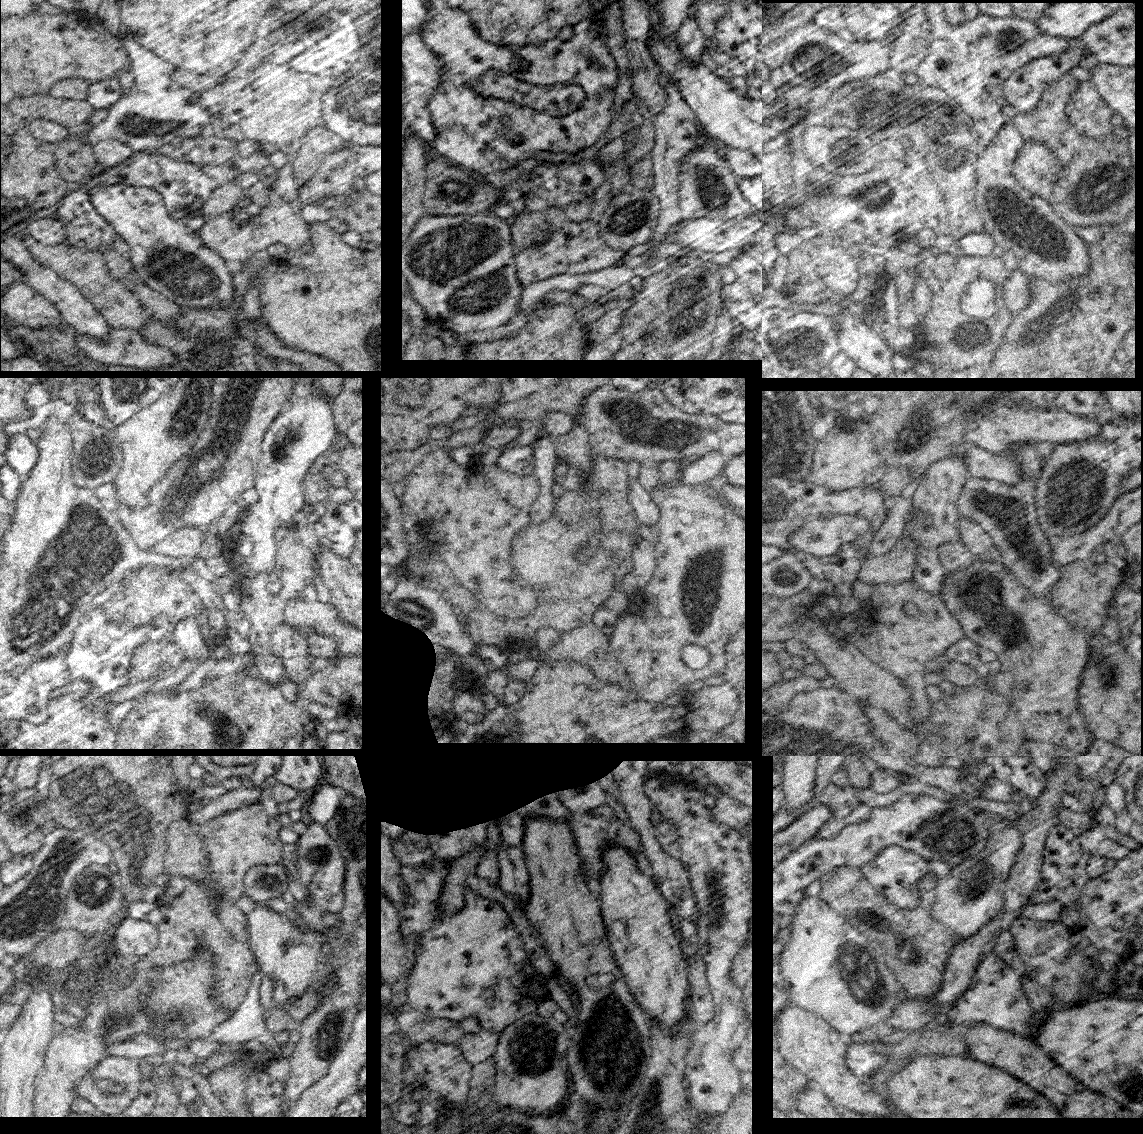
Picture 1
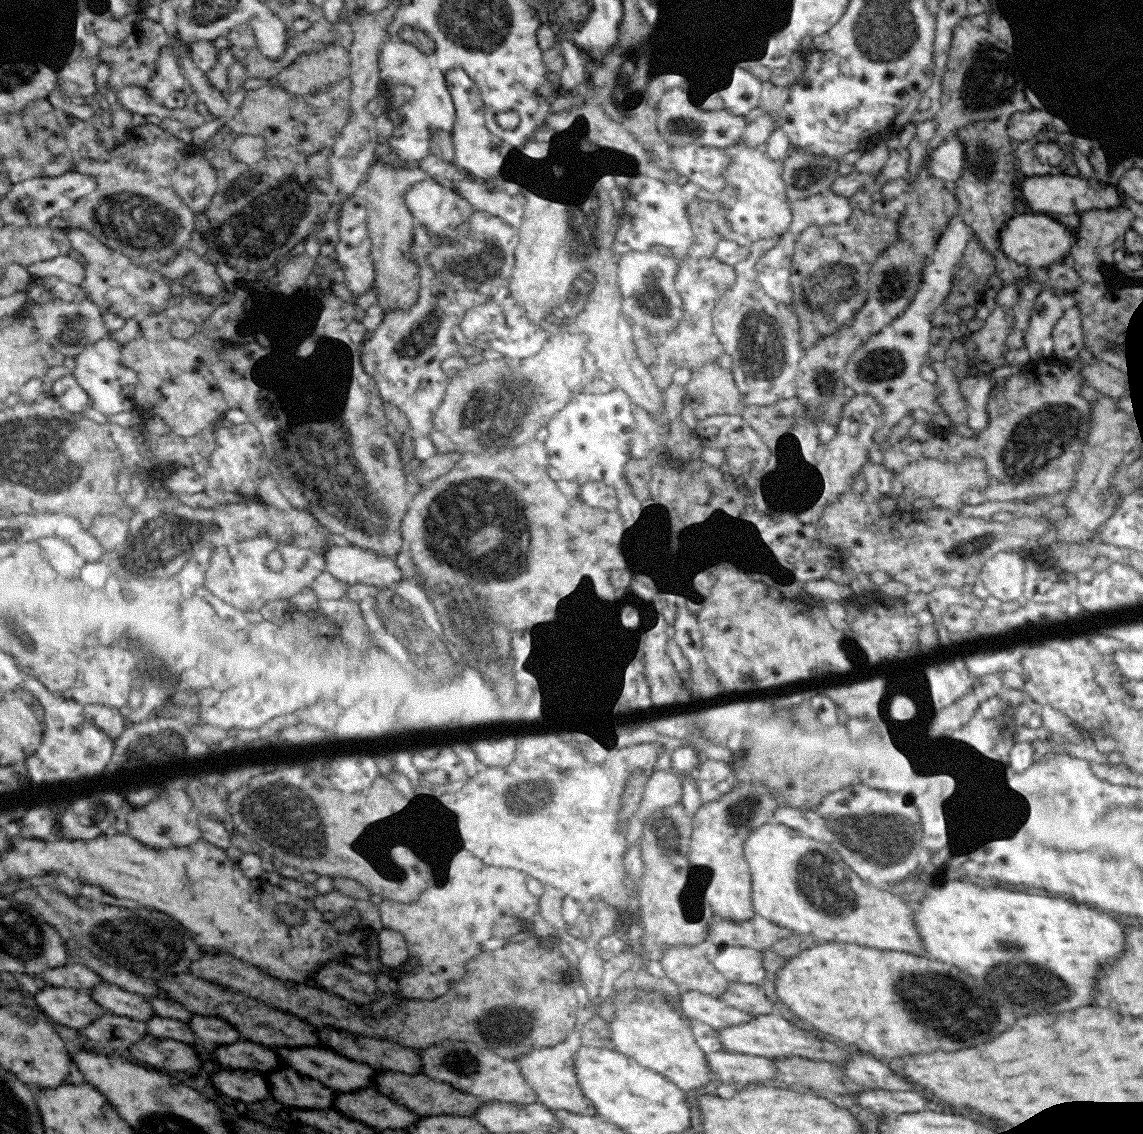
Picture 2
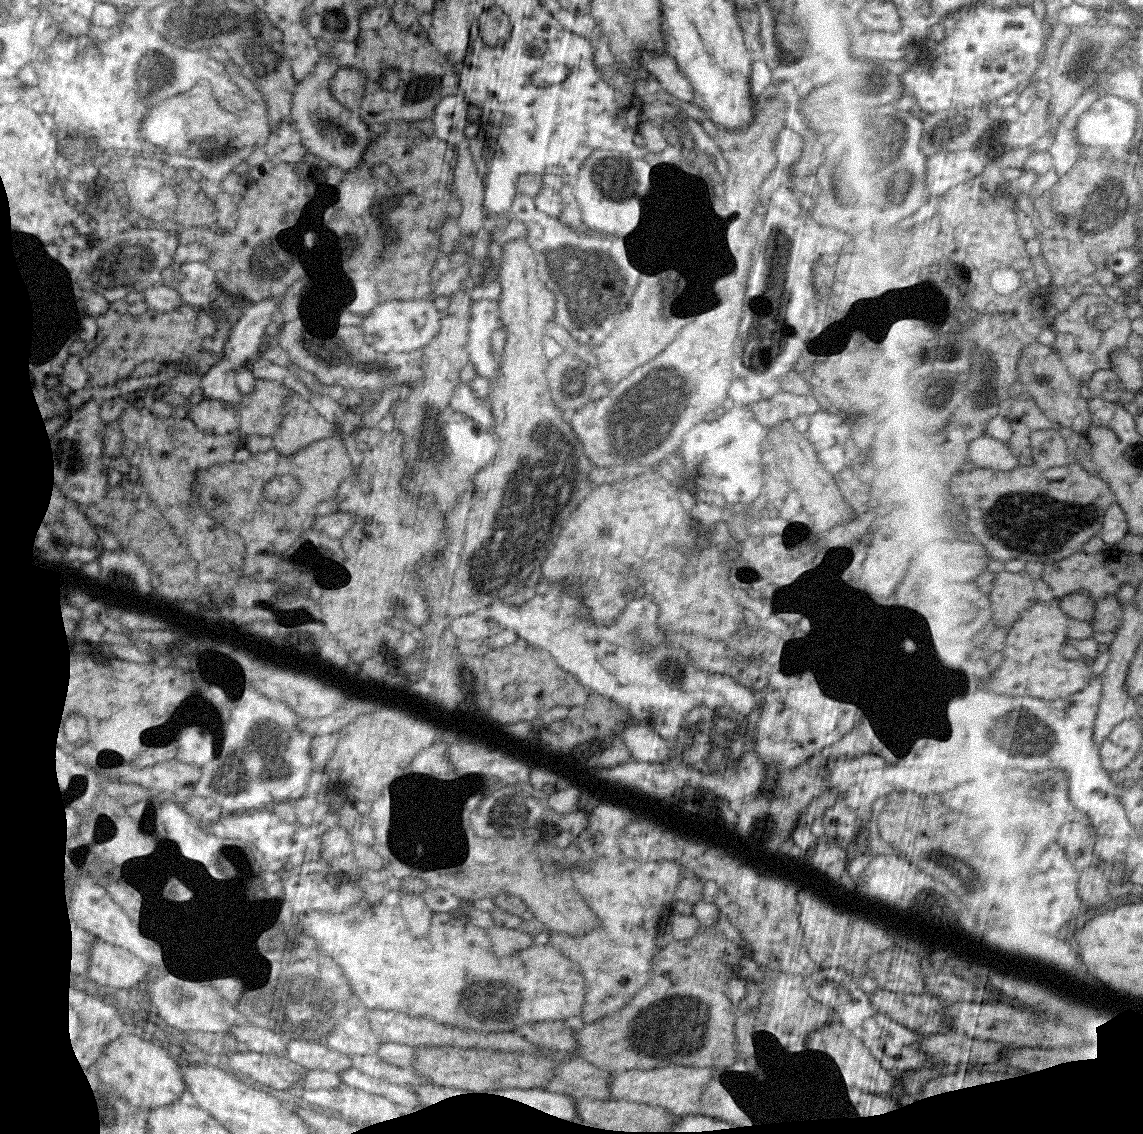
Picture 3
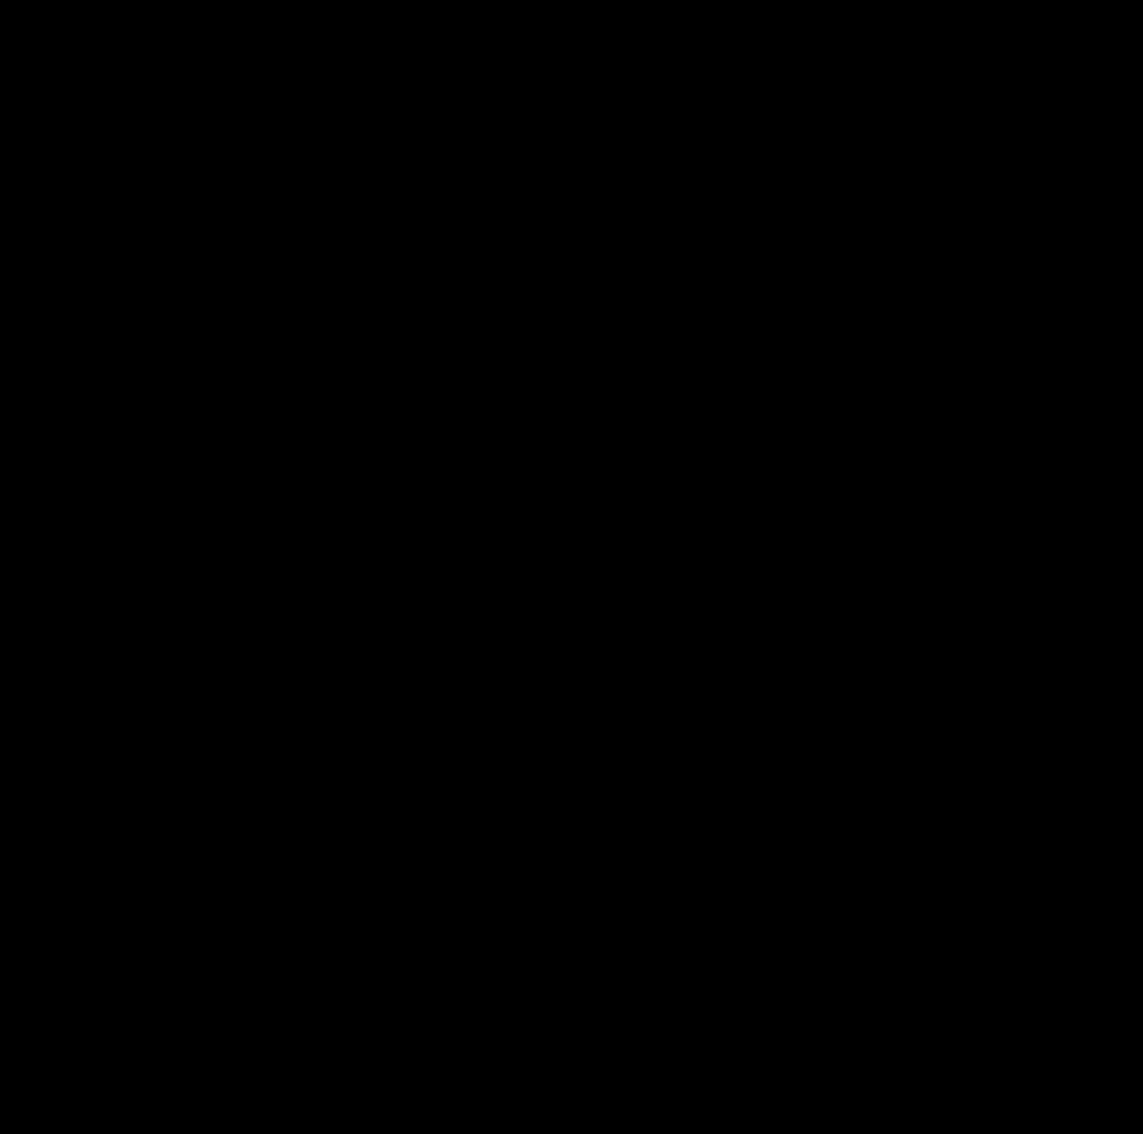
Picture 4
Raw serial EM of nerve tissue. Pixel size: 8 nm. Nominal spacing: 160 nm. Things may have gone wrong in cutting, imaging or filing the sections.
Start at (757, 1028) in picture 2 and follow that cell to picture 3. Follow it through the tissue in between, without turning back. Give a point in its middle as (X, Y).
(987, 1022)

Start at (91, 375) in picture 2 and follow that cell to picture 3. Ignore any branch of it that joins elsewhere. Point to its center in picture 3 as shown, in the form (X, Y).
(245, 343)

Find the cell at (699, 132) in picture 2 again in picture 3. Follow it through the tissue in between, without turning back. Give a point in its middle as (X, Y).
(819, 108)

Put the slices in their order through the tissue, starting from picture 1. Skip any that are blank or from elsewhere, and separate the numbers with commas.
1, 3, 2

